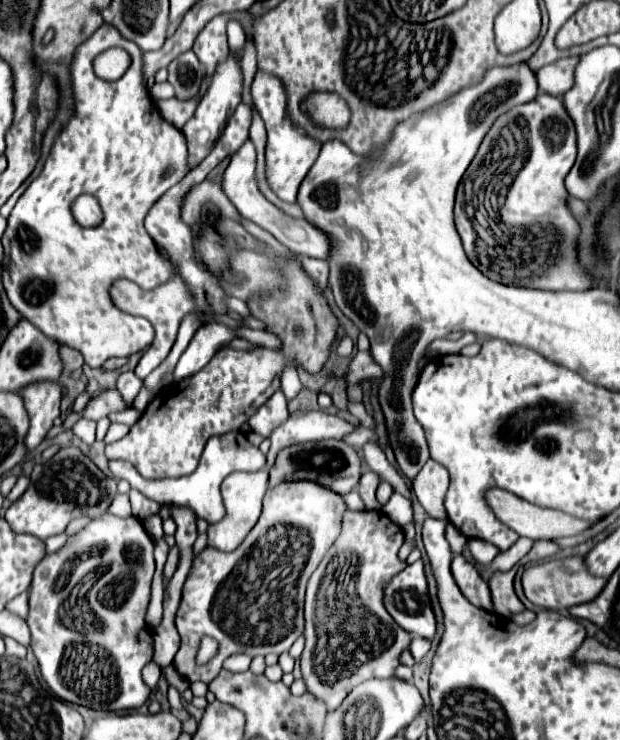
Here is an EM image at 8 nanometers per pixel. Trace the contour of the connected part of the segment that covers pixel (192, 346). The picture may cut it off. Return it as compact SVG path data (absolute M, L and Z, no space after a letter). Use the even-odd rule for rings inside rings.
M203 324L203 328L199 328L195 332L195 336L191 338L187 350L181 354L177 366L175 366L175 380L187 378L195 372L199 372L209 360L211 356L217 352L219 346L227 344L229 340L233 340L233 328L225 326L225 324Z

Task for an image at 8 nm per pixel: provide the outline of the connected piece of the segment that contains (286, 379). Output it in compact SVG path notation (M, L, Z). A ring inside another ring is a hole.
M293 366L285 368L285 372L281 376L281 390L283 390L283 394L289 402L299 394L301 382L299 382L299 376L297 376L297 368L293 368Z

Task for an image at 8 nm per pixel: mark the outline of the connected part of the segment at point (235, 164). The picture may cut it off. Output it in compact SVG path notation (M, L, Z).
M247 138L245 144L233 154L231 164L227 166L225 174L223 174L223 192L227 194L227 198L233 202L233 206L241 212L241 216L245 216L247 220L259 224L263 230L271 232L281 244L285 244L291 252L301 254L301 256L311 256L311 258L325 258L331 250L331 242L329 238L317 230L313 224L309 224L303 218L291 218L285 212L277 210L257 188L255 182L255 148L253 142Z

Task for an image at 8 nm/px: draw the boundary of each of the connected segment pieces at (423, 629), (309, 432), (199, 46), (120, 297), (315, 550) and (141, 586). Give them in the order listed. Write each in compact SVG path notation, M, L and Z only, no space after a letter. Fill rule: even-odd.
M417 560L409 564L403 572L399 572L385 588L383 594L383 604L387 612L395 618L395 622L409 634L421 636L421 638L433 638L435 636L435 616L429 604L427 596L427 582L425 582L425 572L423 572L423 562Z
M311 410L303 418L289 418L283 426L279 426L271 434L271 448L267 454L267 468L273 466L277 452L281 448L289 448L289 444L301 442L317 442L317 440L343 440L355 430L353 424L331 416L321 410Z
M219 14L215 16L197 36L193 44L193 52L201 60L201 64L207 70L207 76L211 76L221 60L225 60L229 54L227 42L227 16Z
M173 264L173 276L171 280L167 280L165 284L161 284L159 288L151 290L151 292L145 292L145 290L139 290L137 284L129 282L129 280L115 280L111 284L111 298L113 298L113 304L121 310L121 312L127 312L127 314L133 314L133 316L143 316L147 318L153 328L155 328L155 340L153 344L149 346L149 350L143 354L143 358L139 360L137 368L135 368L135 374L137 378L147 378L169 354L173 342L175 342L175 336L177 336L177 328L181 324L181 318L189 314L189 308L193 308L193 300L189 300L189 288L185 288L185 280L181 280L181 276L177 276L177 264Z
M299 480L293 484L277 484L277 488L269 488L263 498L263 514L255 528L249 532L249 536L243 540L243 544L235 552L217 552L215 548L201 550L191 566L191 572L183 586L181 604L177 610L177 630L181 636L181 648L173 660L175 670L187 678L189 682L201 680L209 684L221 670L221 664L231 654L243 652L243 654L283 654L291 648L291 644L303 634L303 596L305 596L305 584L313 570L319 566L321 558L325 556L327 548L335 542L339 536L341 520L347 506L343 496L337 496L337 492L329 492L329 488L321 488L321 484L313 484L311 480ZM301 568L299 580L297 580L297 594L295 594L295 570ZM203 634L209 634L219 640L219 652L217 656L205 664L195 664L197 646Z
M111 514L93 520L87 528L71 536L61 550L45 554L41 564L37 564L29 586L27 624L31 628L31 648L43 680L61 700L109 712L145 704L151 690L141 680L141 670L153 658L153 640L145 624L153 572L153 540L145 532L143 522L137 518L123 520Z

